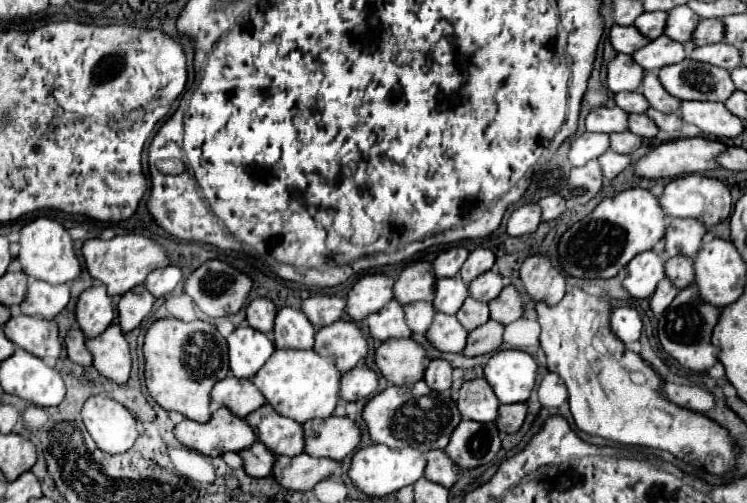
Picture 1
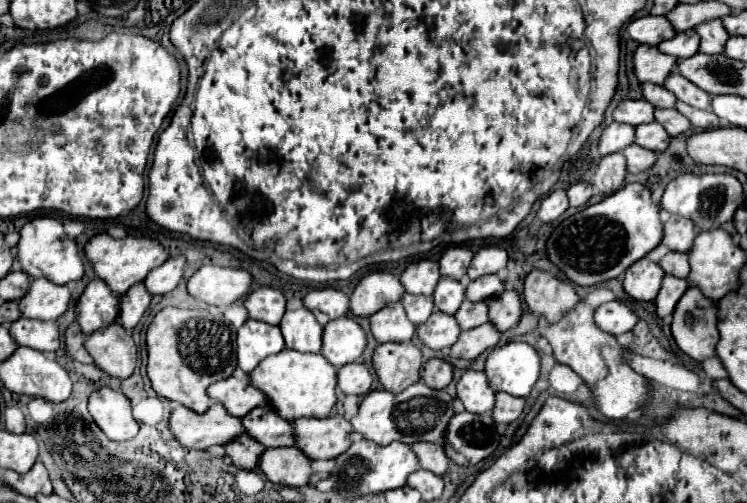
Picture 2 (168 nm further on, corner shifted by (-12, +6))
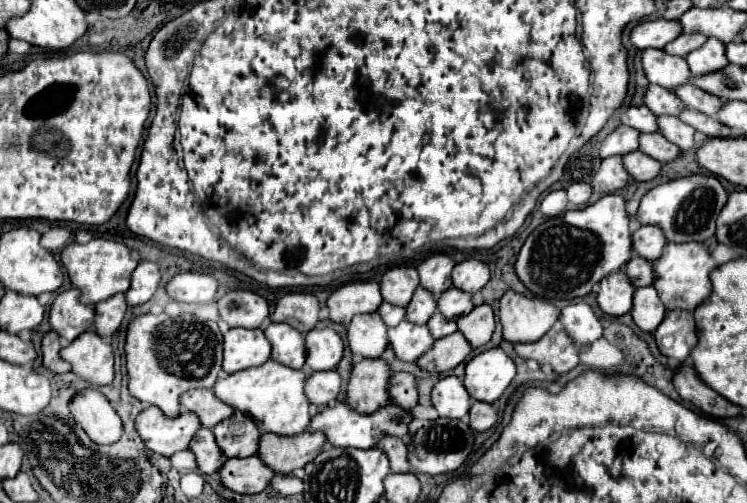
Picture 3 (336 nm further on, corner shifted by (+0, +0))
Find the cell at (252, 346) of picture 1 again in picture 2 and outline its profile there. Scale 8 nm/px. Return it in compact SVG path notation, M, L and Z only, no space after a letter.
M246 320L238 328L238 368L250 372L266 356L284 350L284 338L278 326L260 320Z

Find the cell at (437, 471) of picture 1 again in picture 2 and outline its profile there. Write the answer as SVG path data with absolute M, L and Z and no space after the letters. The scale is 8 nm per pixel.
M416 442L416 444L412 444L412 452L418 456L420 468L430 470L438 476L442 476L448 470L450 460L444 454L442 442Z

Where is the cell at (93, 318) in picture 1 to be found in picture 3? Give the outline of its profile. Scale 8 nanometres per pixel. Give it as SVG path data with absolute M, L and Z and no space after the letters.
M70 288L56 296L50 310L50 324L60 334L62 344L70 344L82 332L94 328L94 308L80 302L78 288Z

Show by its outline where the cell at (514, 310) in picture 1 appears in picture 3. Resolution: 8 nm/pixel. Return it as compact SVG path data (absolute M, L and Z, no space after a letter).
M488 304L476 306L470 314L464 314L456 320L458 330L466 336L466 340L478 348L482 344L486 344L496 328L496 320L494 320L494 310Z

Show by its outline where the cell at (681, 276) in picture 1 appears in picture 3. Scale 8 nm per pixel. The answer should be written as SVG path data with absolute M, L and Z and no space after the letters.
M634 256L628 264L626 264L626 272L628 276L632 276L634 284L636 286L652 286L654 280L656 280L656 274L654 274L654 264L640 258L640 256Z

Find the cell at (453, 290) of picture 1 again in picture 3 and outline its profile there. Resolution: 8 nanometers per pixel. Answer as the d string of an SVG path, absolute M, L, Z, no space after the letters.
M416 288L416 296L412 302L406 306L408 308L408 320L414 324L428 324L430 316L438 310L438 300L432 292L426 288Z

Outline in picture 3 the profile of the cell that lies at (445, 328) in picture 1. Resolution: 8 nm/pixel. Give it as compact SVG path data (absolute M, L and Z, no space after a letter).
M408 320L390 328L388 336L396 356L400 356L400 360L412 360L412 362L416 362L422 354L426 354L436 342L426 326L412 324Z

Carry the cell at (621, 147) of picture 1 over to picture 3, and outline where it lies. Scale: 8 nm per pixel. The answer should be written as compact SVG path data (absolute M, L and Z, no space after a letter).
M642 132L640 134L640 148L638 150L648 154L648 156L652 156L652 158L656 158L662 164L674 160L680 154L678 146L668 142L660 132L650 132L650 134Z

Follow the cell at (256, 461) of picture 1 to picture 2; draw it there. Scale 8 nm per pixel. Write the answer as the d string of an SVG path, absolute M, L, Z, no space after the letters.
M242 434L240 438L236 438L236 442L224 444L224 450L236 468L254 470L258 466L260 454L264 452L264 446L260 446L254 438L248 438L248 434Z

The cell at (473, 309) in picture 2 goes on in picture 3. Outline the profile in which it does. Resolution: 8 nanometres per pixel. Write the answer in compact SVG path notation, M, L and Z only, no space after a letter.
M436 312L432 316L432 320L428 320L428 328L432 328L432 336L436 336L436 338L444 338L444 336L454 334L458 330L456 320L444 318L444 314L440 314L440 312Z

